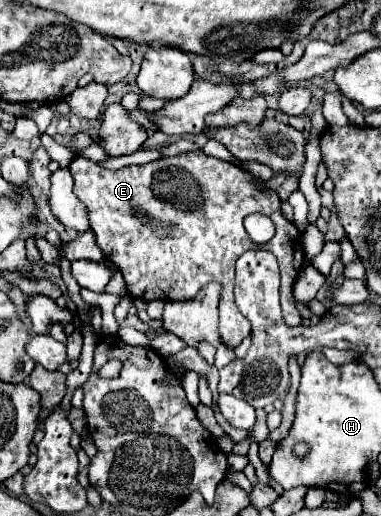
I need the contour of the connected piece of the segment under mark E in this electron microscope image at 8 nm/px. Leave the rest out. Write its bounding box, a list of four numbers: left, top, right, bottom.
[69,151,305,349]

